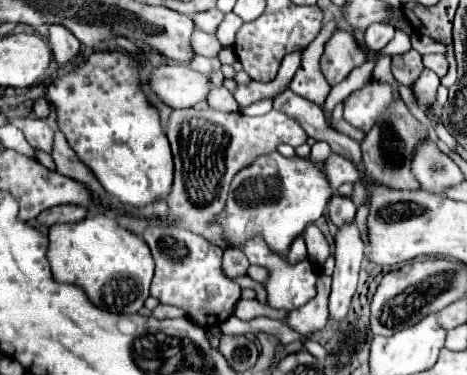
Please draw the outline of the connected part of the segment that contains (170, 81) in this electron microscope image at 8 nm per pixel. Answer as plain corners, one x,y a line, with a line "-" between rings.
163,64
155,68
151,86
171,108
193,108
193,104
207,100
211,90
209,78
185,64

